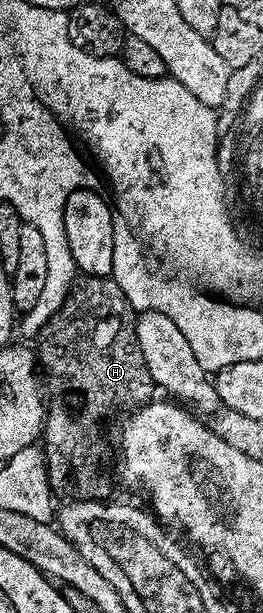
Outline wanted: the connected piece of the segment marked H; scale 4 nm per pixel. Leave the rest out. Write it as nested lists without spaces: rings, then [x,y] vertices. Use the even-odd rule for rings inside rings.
[[[78,276],[69,298],[81,298],[81,302],[70,301],[55,312],[36,339],[35,353],[44,369],[58,370],[62,380],[85,398],[79,414],[73,416],[63,406],[46,409],[43,457],[54,491],[62,490],[69,500],[105,500],[110,494],[109,478],[100,466],[107,452],[102,422],[115,412],[131,412],[148,403],[154,397],[155,383],[139,348],[135,311],[113,277]]]

